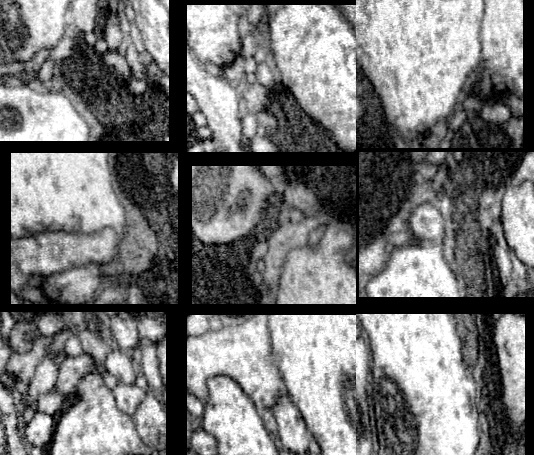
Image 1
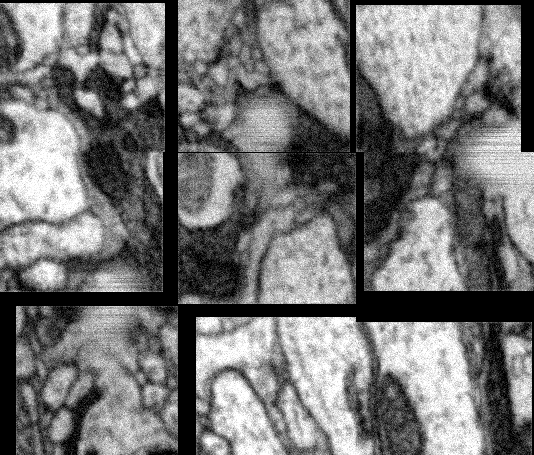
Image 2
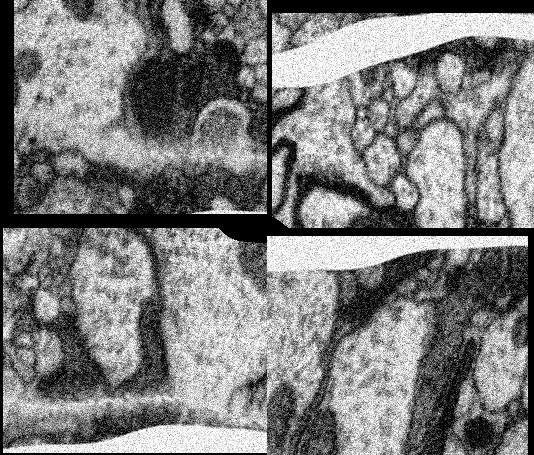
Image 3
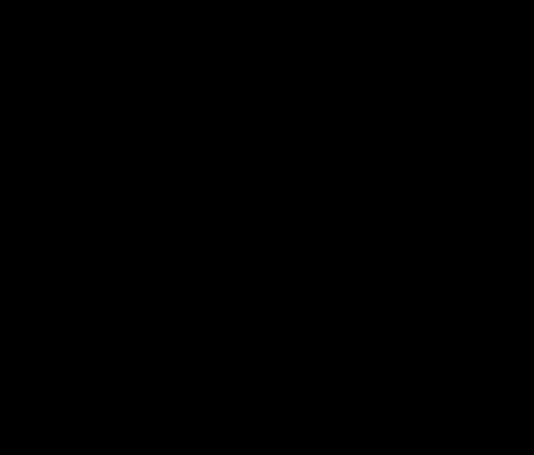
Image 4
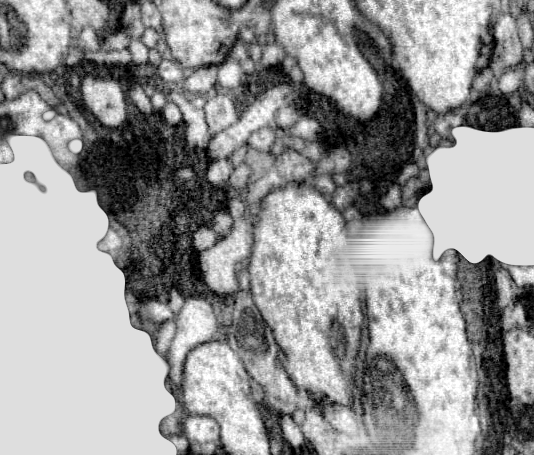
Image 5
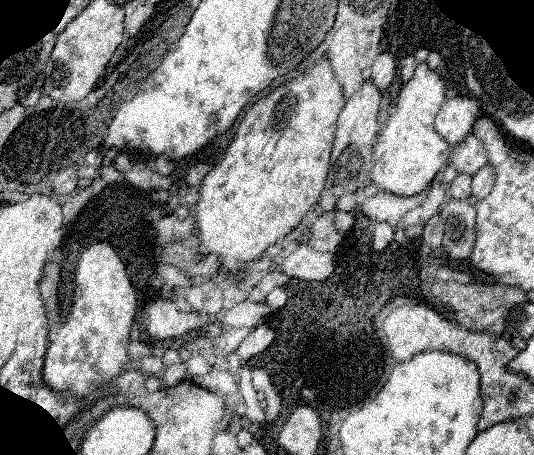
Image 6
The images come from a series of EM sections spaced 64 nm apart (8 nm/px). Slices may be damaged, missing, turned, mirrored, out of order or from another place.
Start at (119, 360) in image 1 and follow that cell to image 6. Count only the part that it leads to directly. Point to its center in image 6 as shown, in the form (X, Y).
(461, 187)

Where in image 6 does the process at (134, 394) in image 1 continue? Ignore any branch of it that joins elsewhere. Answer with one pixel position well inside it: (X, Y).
(483, 181)

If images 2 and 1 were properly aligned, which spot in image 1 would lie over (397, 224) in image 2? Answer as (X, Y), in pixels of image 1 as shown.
(393, 230)

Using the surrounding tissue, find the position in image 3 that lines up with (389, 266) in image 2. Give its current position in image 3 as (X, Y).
(355, 345)

